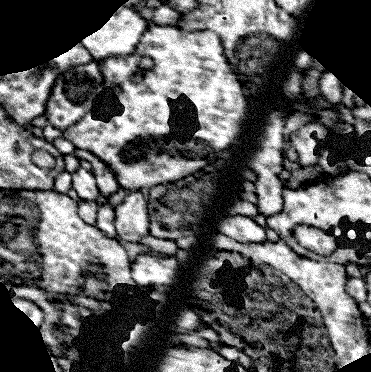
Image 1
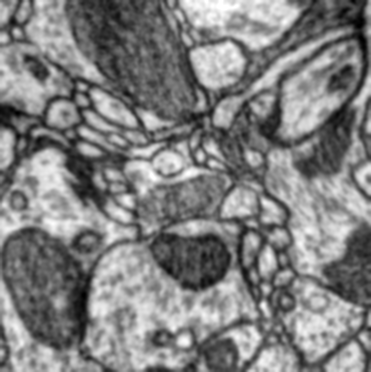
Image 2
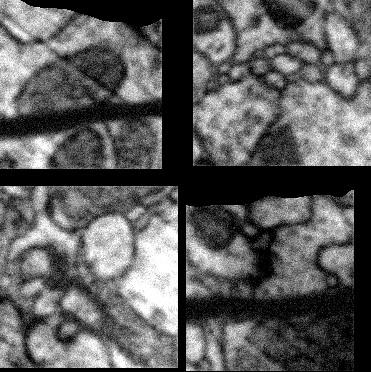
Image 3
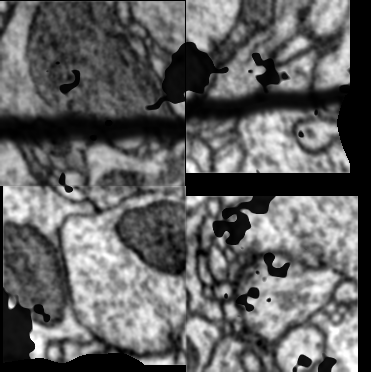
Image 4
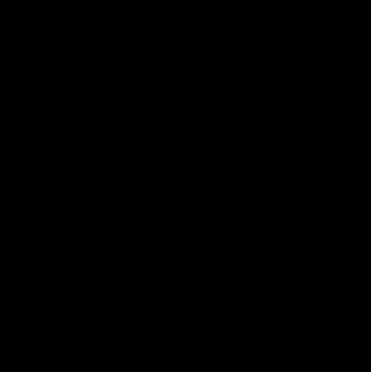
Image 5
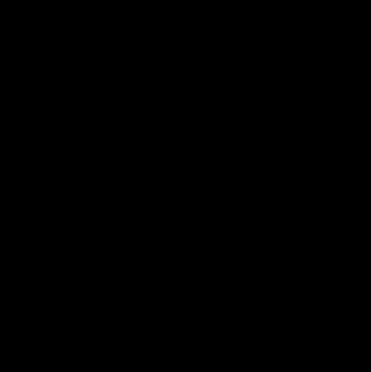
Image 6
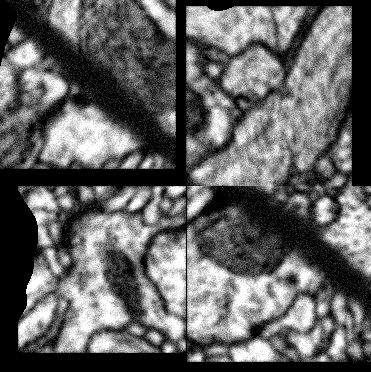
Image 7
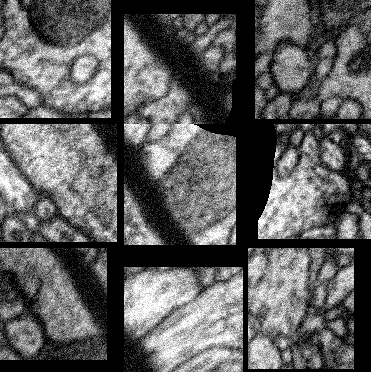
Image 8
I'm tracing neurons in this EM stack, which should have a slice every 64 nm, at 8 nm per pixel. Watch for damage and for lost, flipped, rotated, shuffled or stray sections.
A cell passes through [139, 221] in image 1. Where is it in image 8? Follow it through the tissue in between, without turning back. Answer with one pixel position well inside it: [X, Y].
[24, 336]

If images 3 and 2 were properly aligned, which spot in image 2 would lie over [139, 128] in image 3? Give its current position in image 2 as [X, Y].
[152, 205]

